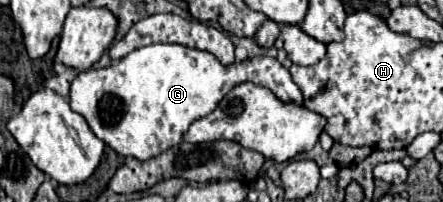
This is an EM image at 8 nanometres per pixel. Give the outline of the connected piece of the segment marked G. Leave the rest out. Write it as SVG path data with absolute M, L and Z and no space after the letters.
M155 43L131 51L109 67L79 73L71 83L69 105L75 113L85 117L91 131L115 153L147 161L179 145L189 125L209 115L219 101L243 81L271 89L283 103L303 103L301 89L275 57L261 55L225 67L209 51Z

